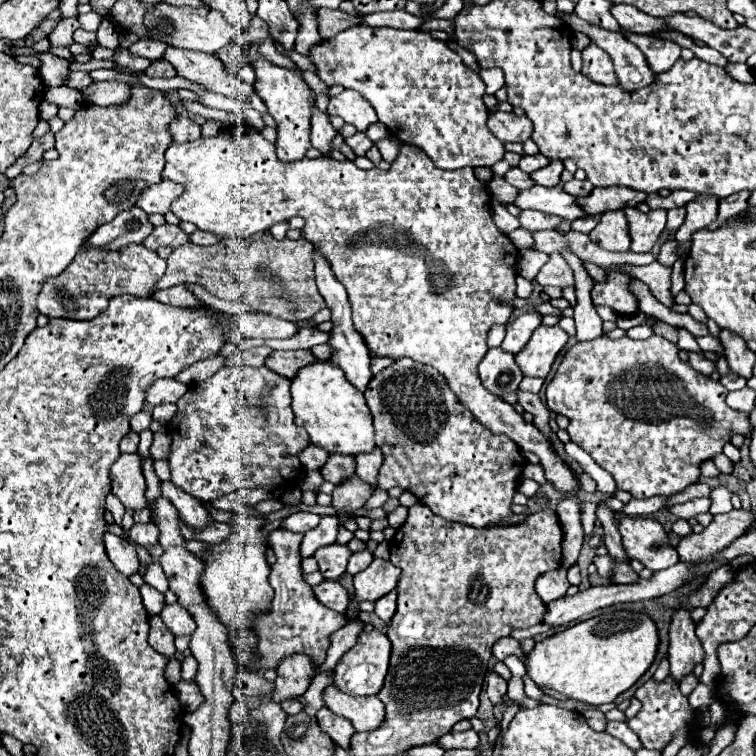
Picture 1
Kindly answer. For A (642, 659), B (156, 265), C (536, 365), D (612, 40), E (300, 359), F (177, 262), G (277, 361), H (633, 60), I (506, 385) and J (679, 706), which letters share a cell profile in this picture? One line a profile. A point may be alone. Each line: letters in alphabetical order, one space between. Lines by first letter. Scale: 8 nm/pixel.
A
B
C
D H
E G
F
I
J

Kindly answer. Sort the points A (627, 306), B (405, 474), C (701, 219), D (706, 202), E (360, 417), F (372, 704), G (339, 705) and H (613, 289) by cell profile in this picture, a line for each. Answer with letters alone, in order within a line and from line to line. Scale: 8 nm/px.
A H
B
C D
E
F G

